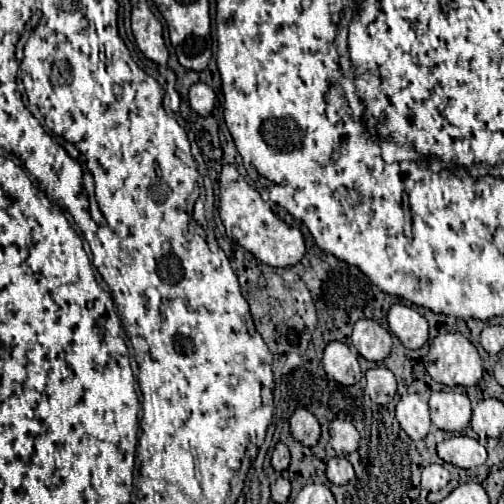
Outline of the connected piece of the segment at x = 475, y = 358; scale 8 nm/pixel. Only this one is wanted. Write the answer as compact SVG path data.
M438 333L424 357L428 375L442 385L476 385L482 377L482 357L460 333Z

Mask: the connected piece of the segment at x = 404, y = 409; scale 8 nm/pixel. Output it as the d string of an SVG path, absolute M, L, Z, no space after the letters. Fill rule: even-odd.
M404 393L396 405L396 419L412 439L424 439L430 431L428 403L418 393Z

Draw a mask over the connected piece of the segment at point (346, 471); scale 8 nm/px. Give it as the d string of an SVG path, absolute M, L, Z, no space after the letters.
M340 455L340 457L332 457L332 459L328 461L328 465L326 465L326 475L328 475L328 479L330 479L332 483L344 485L344 483L348 483L348 481L354 477L354 469L352 469L350 461L348 461L344 455Z

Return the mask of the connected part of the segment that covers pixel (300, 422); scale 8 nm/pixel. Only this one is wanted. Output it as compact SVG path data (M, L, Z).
M298 407L290 417L290 433L302 445L314 447L318 443L318 439L320 439L320 425L318 425L316 417L308 409Z

